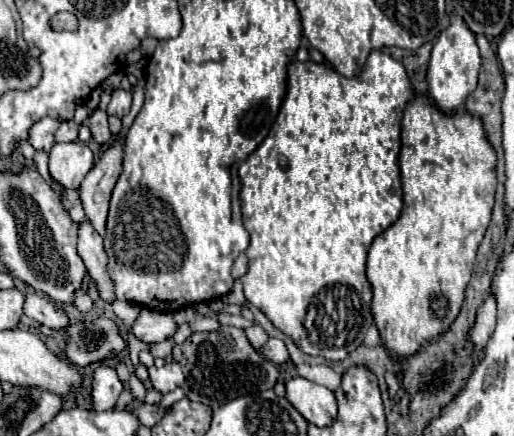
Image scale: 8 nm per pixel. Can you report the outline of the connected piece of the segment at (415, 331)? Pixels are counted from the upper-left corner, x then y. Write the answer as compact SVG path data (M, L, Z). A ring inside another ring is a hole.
M416 96L406 106L404 118L402 118L402 150L400 150L400 178L402 178L402 190L404 190L404 210L402 210L400 218L388 230L384 230L380 236L374 238L374 242L368 250L368 262L366 262L366 274L368 274L368 282L372 286L372 294L374 294L372 296L374 324L380 332L382 344L386 344L386 348L390 348L390 352L398 352L398 356L414 356L422 348L422 344L430 344L430 340L434 340L434 336L440 336L442 332L446 332L446 328L450 328L450 324L456 320L456 316L462 308L466 284L468 284L470 274L472 274L478 244L480 244L480 240L490 224L492 206L494 206L494 190L496 190L494 168L496 168L496 154L484 136L482 122L472 118L466 110L460 110L456 114L446 116L438 108L432 106L428 96Z

